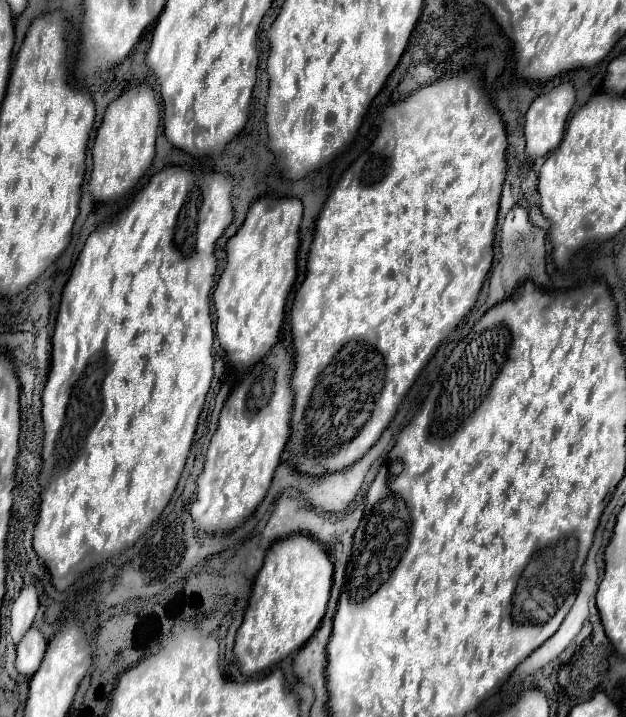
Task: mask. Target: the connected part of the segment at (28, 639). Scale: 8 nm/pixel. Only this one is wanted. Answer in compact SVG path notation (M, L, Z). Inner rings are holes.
M32 627L16 647L18 673L30 679L38 671L38 667L44 659L46 647L48 647L48 641L42 637L42 633L36 627Z

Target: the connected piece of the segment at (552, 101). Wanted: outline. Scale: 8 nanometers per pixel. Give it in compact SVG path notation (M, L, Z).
M560 83L552 91L534 99L526 113L526 157L540 159L552 153L564 137L568 115L574 107L572 83Z

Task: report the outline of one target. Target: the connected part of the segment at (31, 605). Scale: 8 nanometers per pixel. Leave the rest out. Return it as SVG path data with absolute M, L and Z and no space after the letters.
M24 585L18 599L12 605L12 615L10 615L12 617L10 635L14 643L18 643L22 635L32 627L36 611L38 611L38 591L34 585Z

